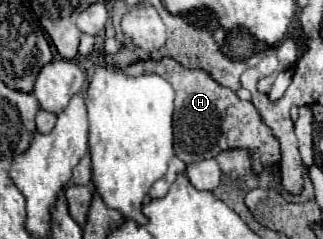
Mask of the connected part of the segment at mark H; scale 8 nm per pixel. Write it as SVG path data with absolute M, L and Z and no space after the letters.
M164 57L160 61L138 61L124 69L126 75L156 73L172 85L176 91L174 107L174 151L184 163L196 163L210 159L226 149L246 149L252 155L252 171L258 175L272 165L280 165L280 145L272 129L262 121L260 113L250 101L236 97L232 89L220 87L206 71L186 69L178 61Z

